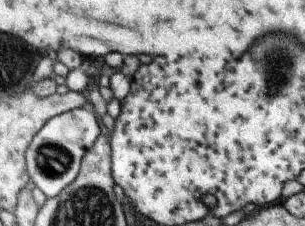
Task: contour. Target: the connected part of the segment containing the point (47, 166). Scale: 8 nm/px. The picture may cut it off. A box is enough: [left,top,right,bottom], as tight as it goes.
[25,107,104,197]

